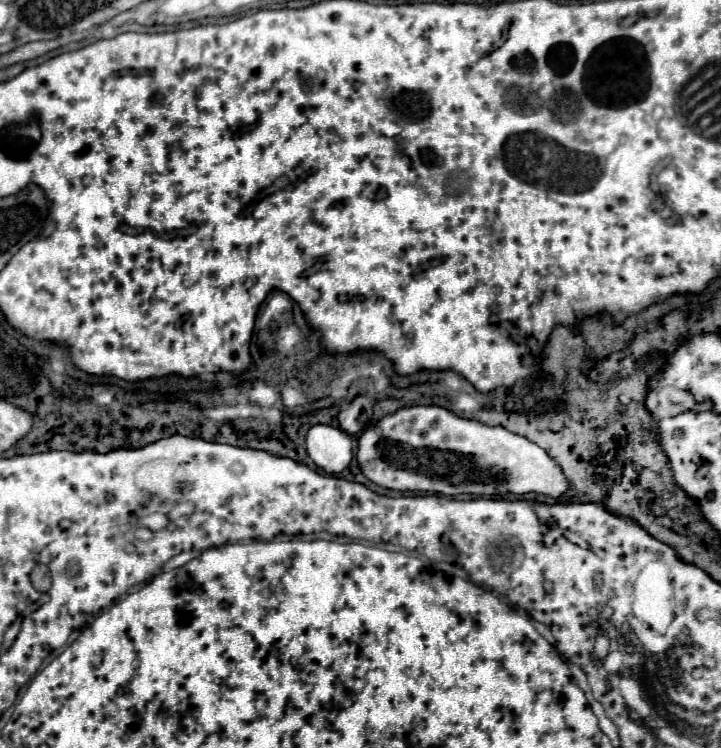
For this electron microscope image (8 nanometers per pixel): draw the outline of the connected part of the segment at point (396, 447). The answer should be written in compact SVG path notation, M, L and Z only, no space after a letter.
M406 406L396 410L394 414L384 416L376 424L378 428L366 428L360 434L356 460L360 464L362 474L390 490L398 492L432 492L444 496L456 494L478 494L478 496L504 496L504 494L526 494L536 492L550 498L558 498L566 492L568 482L560 470L560 466L534 442L514 432L508 432L502 426L486 426L478 420L460 418L454 412L442 406Z

